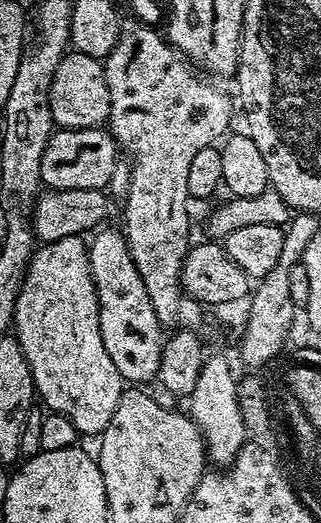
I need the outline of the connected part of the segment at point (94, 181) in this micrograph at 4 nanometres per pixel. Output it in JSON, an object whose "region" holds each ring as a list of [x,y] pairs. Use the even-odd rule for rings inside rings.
{"region":[[[83,128],[82,130],[54,129],[41,161],[41,180],[48,189],[70,190],[71,188],[108,187],[111,172],[119,159],[119,147],[112,133],[105,128]]]}

